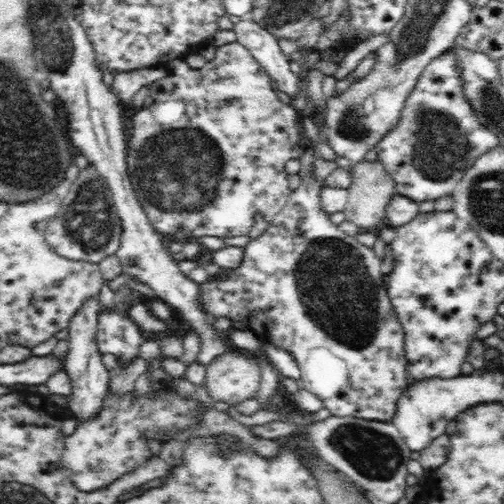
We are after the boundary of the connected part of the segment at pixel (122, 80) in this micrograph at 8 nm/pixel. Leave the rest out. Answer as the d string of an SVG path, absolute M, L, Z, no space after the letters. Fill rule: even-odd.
M163 65L130 72L112 72L114 84L111 88L122 106L128 105L143 87L150 87L154 82L165 78L166 73Z

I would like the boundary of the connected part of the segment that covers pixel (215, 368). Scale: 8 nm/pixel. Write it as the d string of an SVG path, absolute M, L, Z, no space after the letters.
M233 348L231 352L215 358L206 367L204 388L214 402L227 402L229 405L240 404L242 400L255 398L260 386L260 365L256 354Z

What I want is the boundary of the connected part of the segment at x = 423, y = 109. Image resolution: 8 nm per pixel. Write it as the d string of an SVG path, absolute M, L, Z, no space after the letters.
M442 54L433 58L430 61L430 64L426 66L426 69L422 72L422 76L420 76L418 80L418 84L416 88L410 94L408 100L406 100L405 109L402 112L402 116L398 119L398 122L392 127L392 131L389 131L378 144L375 145L375 151L377 153L377 158L384 165L386 172L390 175L390 178L395 182L395 194L407 196L416 202L424 202L424 200L436 200L436 198L442 198L442 196L448 196L448 194L452 194L454 192L454 188L462 177L464 173L475 163L475 160L480 156L486 154L492 150L492 148L496 148L496 146L500 145L499 139L495 136L495 133L489 128L486 128L480 121L478 116L474 113L468 98L464 95L464 84L463 79L461 78L461 72L459 72L459 68L456 66L456 57L452 54Z

